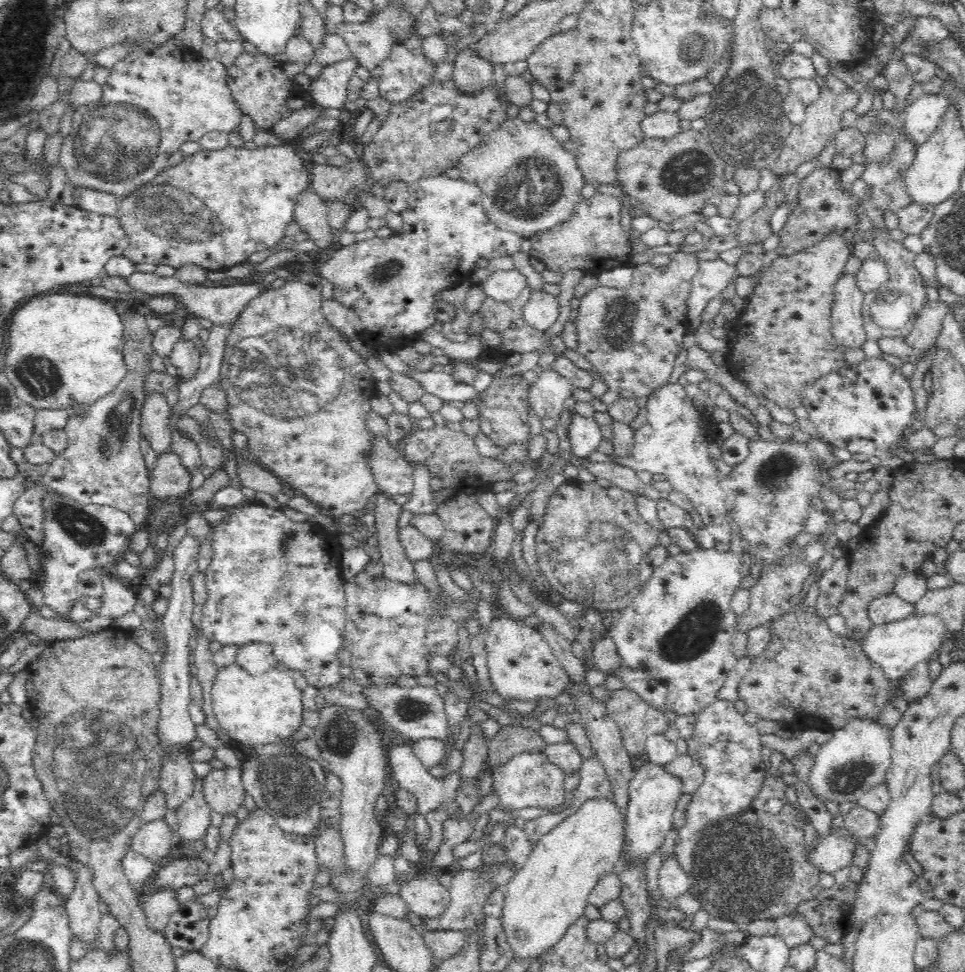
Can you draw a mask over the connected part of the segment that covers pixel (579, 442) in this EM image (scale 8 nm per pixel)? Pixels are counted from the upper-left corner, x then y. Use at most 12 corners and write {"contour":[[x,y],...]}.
{"contour":[[574,412],[565,435],[570,451],[587,458],[602,439],[594,417]]}

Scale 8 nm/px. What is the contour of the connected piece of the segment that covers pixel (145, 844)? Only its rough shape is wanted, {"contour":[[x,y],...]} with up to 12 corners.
{"contour":[[142,822],[131,842],[155,863],[172,852],[172,826]]}

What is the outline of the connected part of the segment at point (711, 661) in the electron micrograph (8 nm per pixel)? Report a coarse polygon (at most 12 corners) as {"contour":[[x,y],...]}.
{"contour":[[744,552],[669,554],[604,629],[640,698],[678,715],[738,660]]}

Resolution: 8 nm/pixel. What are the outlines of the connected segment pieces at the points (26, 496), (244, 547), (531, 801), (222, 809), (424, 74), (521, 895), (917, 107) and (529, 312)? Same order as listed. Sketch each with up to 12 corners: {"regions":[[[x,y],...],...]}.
{"regions":[[[29,485],[12,503],[11,515],[36,544],[42,538],[39,500],[47,486]],[[267,505],[212,527],[202,631],[344,684],[335,534]],[[545,752],[495,766],[499,808],[564,804],[567,774]],[[211,767],[201,778],[209,808],[234,814],[244,800],[242,771]],[[415,31],[371,71],[388,101],[406,100],[436,66]],[[582,801],[503,888],[515,956],[538,956],[617,870],[625,814]],[[944,92],[922,94],[904,112],[910,141],[934,134],[946,112]],[[532,289],[523,304],[526,325],[543,333],[558,317],[558,299]]]}

